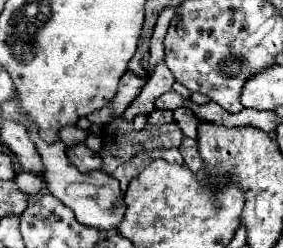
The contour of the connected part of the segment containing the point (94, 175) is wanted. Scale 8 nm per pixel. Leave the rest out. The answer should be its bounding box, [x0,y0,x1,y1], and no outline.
[27,128,125,232]

